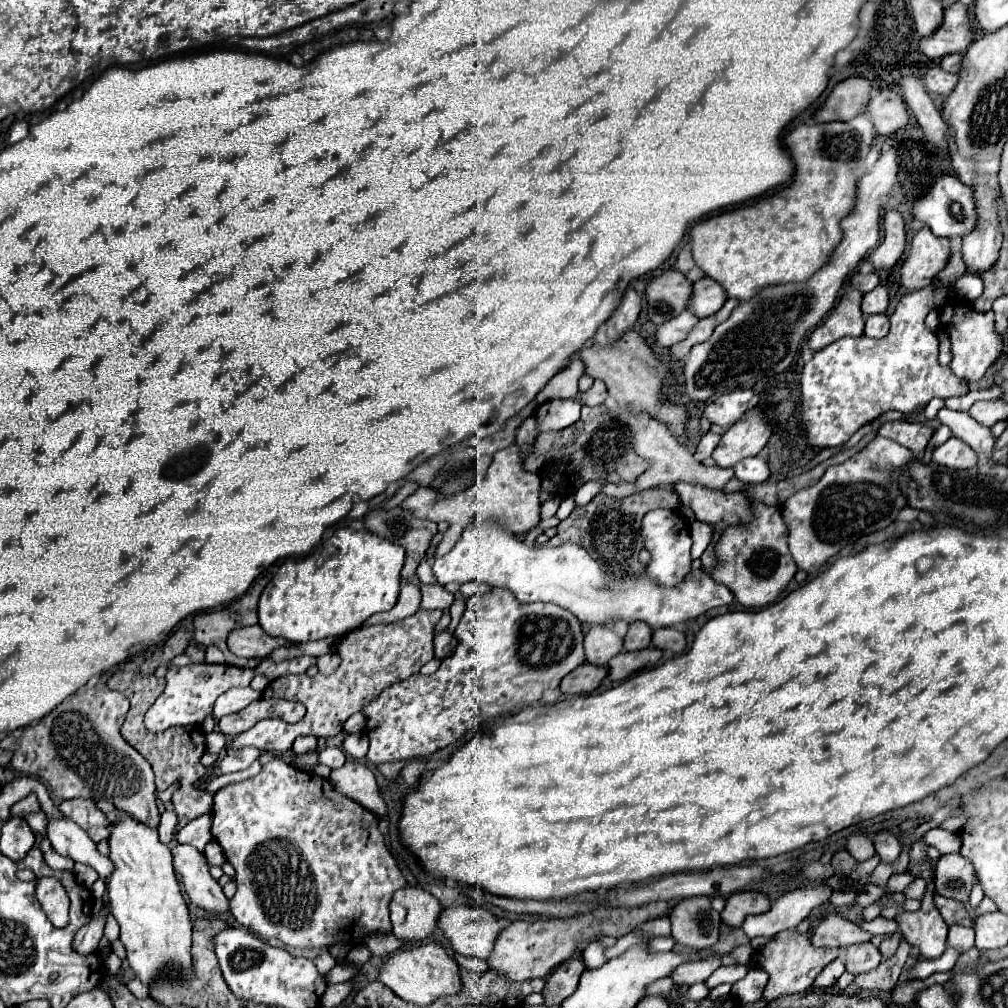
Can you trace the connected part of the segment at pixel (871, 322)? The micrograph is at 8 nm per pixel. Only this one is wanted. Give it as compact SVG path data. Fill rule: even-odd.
M885 314L869 316L865 322L865 336L869 338L883 338L889 332L889 318Z

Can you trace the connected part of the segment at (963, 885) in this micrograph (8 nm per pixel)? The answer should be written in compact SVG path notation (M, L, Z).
M943 854L935 866L937 894L967 902L971 888L977 884L973 864L959 854Z

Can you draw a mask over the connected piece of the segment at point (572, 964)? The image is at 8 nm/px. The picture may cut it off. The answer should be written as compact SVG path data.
M573 956L567 962L559 964L557 970L547 978L543 990L545 1004L561 1004L567 996L571 996L577 990L583 970L585 970L585 962L581 956Z

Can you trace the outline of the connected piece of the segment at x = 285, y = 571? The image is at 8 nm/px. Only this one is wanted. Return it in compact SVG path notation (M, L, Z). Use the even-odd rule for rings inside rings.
M337 528L329 540L315 546L315 550L303 558L287 558L271 582L265 586L259 598L259 626L269 636L279 636L291 642L313 642L333 636L343 636L353 628L359 628L369 616L387 612L399 598L401 578L399 572L405 562L405 550L369 530Z

